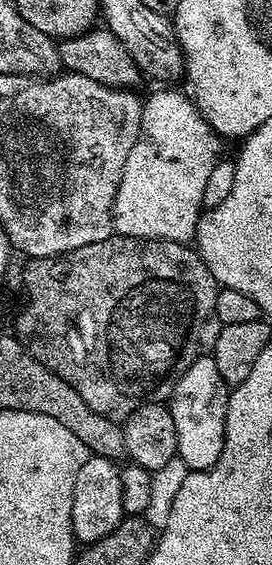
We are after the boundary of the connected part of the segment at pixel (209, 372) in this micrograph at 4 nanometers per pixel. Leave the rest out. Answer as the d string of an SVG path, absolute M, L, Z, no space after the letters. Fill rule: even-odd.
M203 356L191 364L184 376L180 376L170 394L168 405L172 424L176 424L177 457L182 458L191 471L207 470L216 464L216 460L220 460L230 392L231 387L227 386L224 376L220 376L214 357Z

